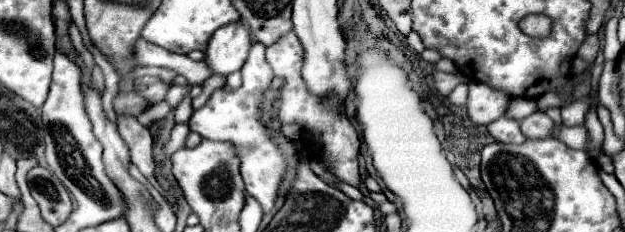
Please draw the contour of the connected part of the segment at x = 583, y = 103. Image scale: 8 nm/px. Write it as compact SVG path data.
M577 100L577 102L571 102L571 104L563 106L563 108L561 108L563 124L565 124L565 126L579 126L579 124L583 124L587 108L589 108L587 100Z

